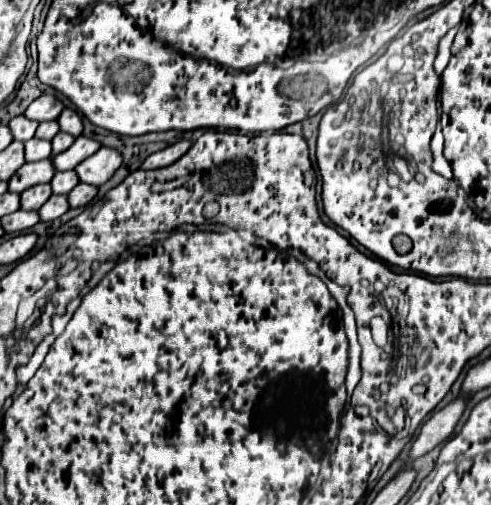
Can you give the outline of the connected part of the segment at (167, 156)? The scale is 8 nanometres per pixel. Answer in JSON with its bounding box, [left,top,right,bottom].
[142,140,192,170]

